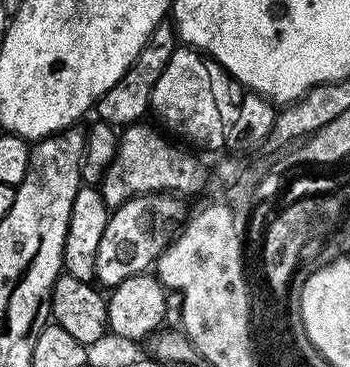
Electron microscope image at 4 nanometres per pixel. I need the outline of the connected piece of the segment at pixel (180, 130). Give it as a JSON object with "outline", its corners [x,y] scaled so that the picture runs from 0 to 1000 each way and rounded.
{"outline":[[[514,125],[486,169],[474,169],[474,191],[463,191],[440,234],[431,302],[449,305],[471,338],[466,346],[494,373],[517,371],[503,376],[529,395],[551,392],[537,395],[551,406],[637,406],[651,376],[651,346],[674,319],[680,262],[677,253],[663,253],[663,240],[669,243],[663,210],[623,166],[591,147],[574,147],[563,134]]]}

